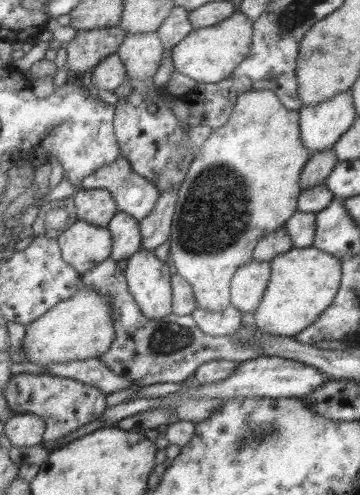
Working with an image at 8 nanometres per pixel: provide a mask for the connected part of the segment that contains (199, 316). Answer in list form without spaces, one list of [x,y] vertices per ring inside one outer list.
[[[232,305],[217,312],[205,311],[196,307],[190,316],[205,335],[213,337],[231,335],[241,325],[241,312]]]

